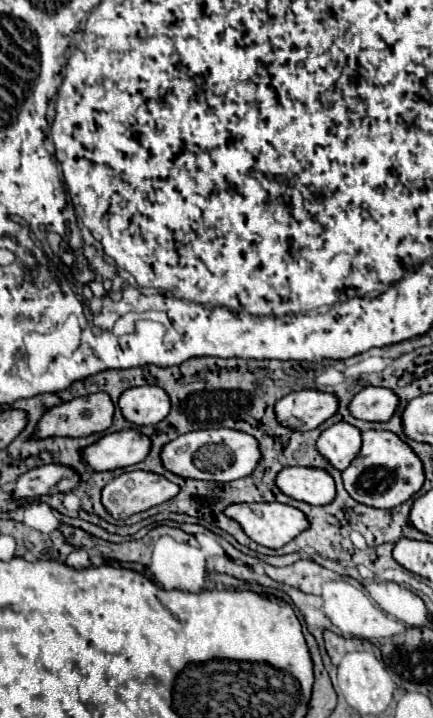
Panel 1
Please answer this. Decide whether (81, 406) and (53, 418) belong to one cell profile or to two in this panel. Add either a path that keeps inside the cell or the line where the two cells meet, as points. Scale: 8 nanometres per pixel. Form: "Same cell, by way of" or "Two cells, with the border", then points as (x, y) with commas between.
Same cell, by way of (65, 408)

